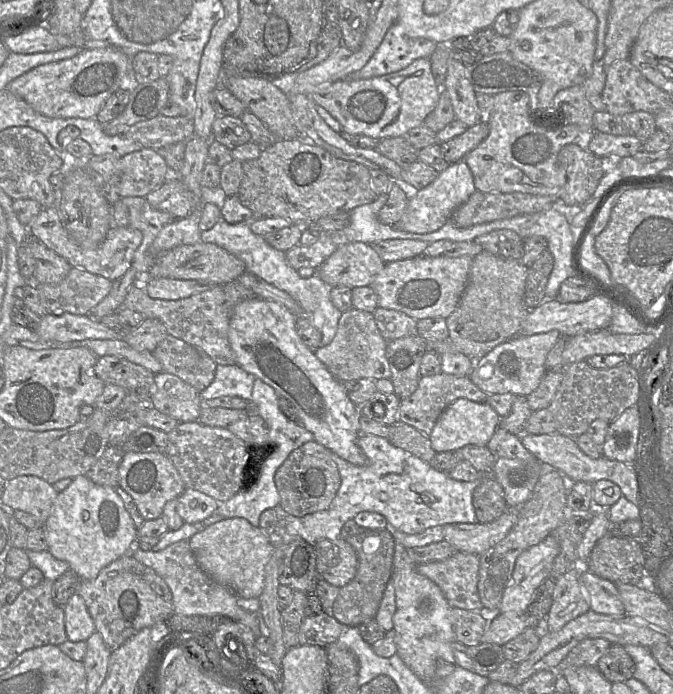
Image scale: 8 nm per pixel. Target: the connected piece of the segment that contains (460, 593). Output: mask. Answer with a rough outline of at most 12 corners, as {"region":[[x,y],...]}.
{"region":[[456,552],[417,565],[452,608],[486,612],[479,555]]}

